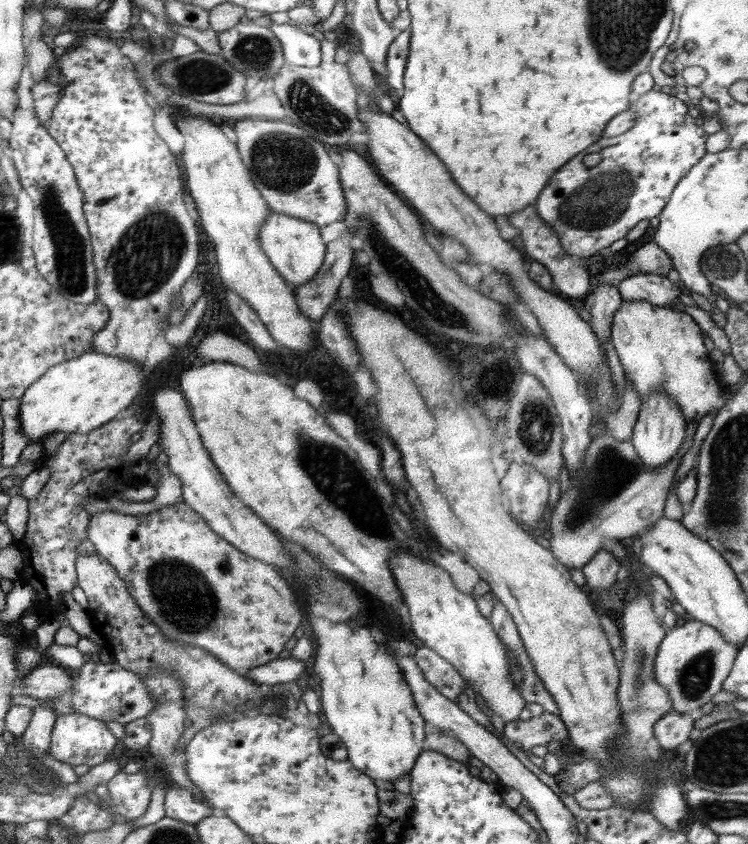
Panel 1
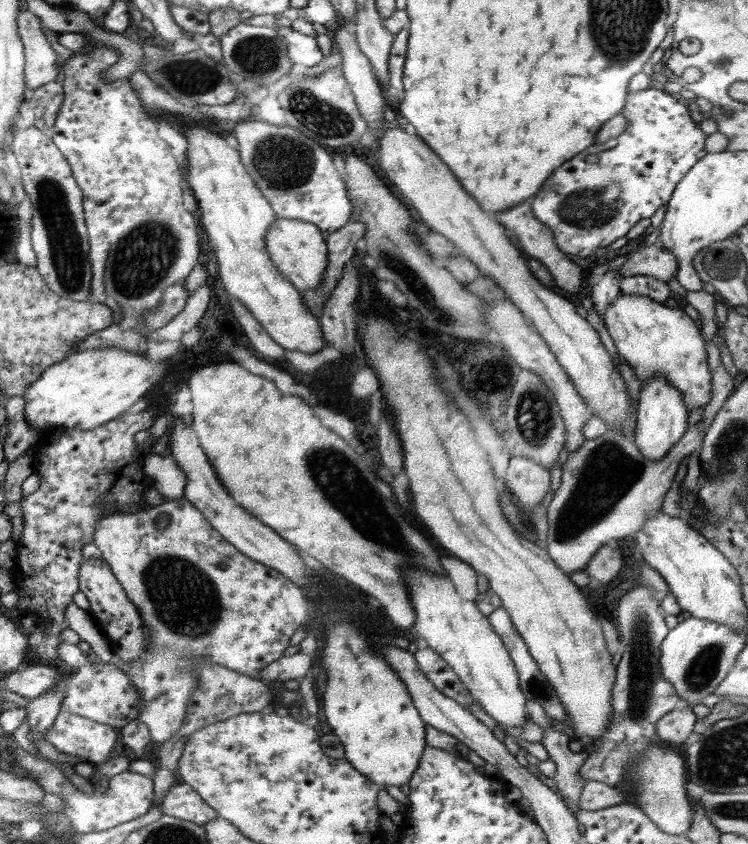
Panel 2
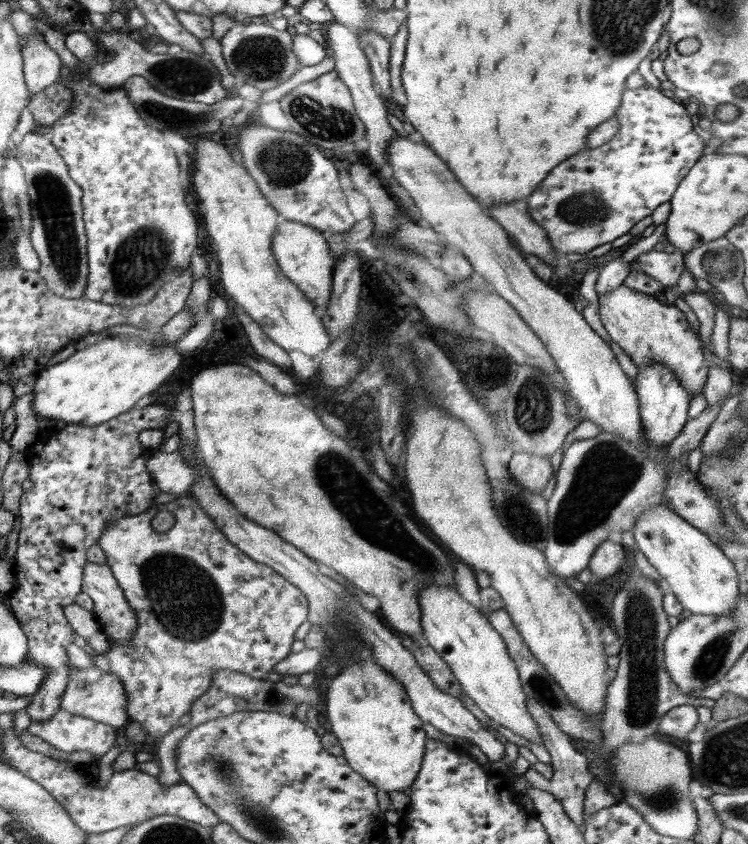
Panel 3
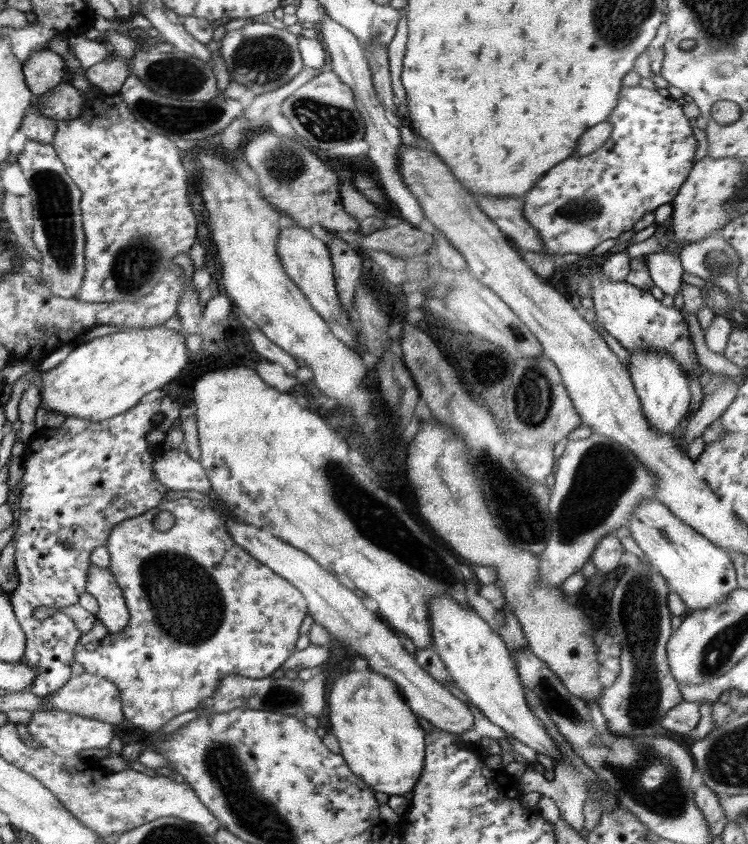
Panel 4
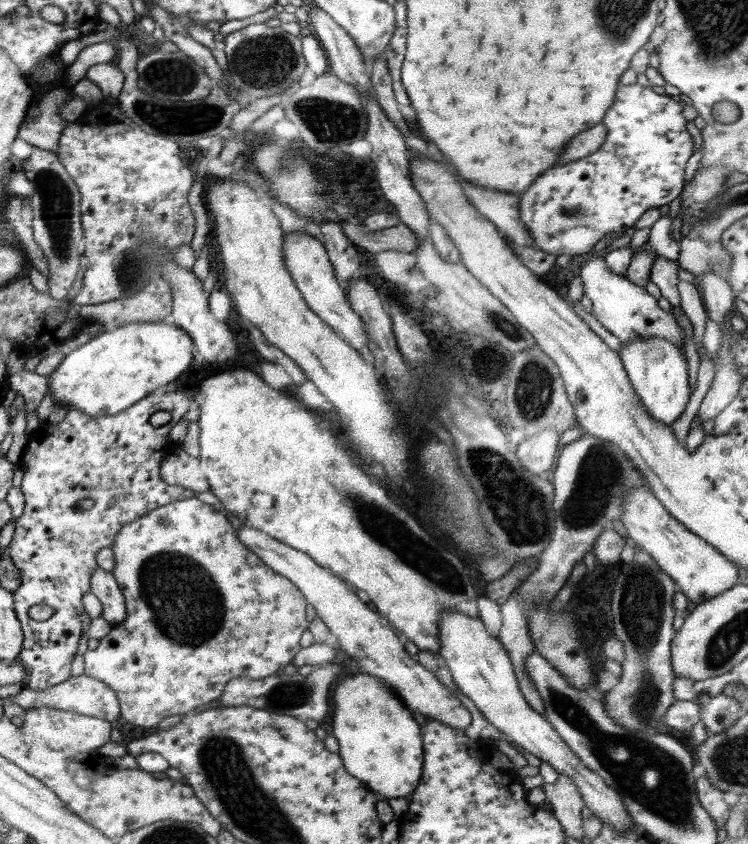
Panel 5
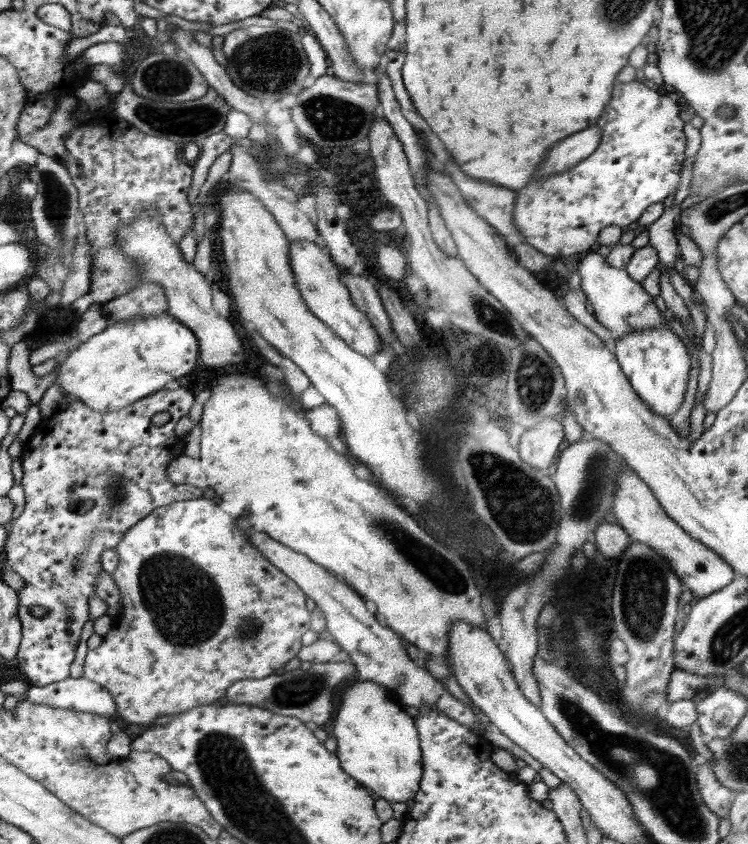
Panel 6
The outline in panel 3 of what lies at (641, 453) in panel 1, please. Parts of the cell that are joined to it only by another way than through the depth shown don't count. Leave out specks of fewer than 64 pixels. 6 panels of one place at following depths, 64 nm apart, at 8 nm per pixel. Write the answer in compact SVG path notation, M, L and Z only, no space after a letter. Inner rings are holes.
M652 363L646 367L637 368L635 392L639 399L639 411L645 440L652 446L664 446L670 444L676 435L682 432L688 417L689 401L692 396L682 387L677 376L662 363Z

